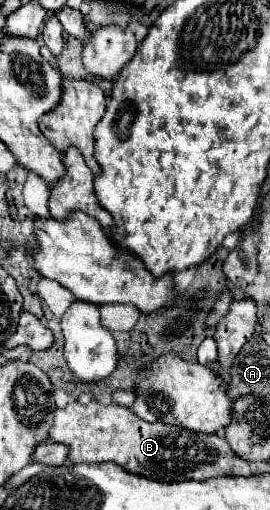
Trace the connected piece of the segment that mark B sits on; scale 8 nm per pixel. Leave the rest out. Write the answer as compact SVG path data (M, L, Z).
M78 401L70 403L66 409L54 411L54 427L50 429L50 439L56 443L66 443L70 447L70 461L72 463L102 463L102 461L116 461L130 473L146 475L150 479L158 477L162 481L206 481L210 477L220 475L250 475L250 463L242 461L220 435L204 435L194 433L188 429L178 429L174 425L164 423L148 423L140 419L132 409L122 405L100 405L98 401L90 401L88 405L80 405Z

